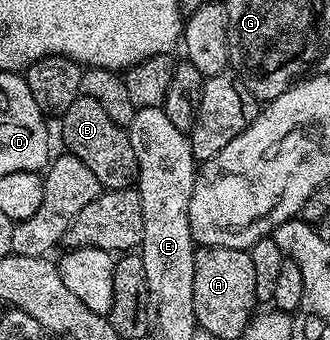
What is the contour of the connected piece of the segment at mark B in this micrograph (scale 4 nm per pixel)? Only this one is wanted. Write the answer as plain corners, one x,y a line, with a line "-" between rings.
79,95
76,101
72,101
67,111
60,117
62,123
62,143
69,154
76,156
92,173
96,173
96,181
107,191
124,191
135,186
138,177
138,162
136,161
136,149
132,149
132,141
129,134
123,128
119,127
108,113
104,113
104,108
98,102
92,101
92,97

